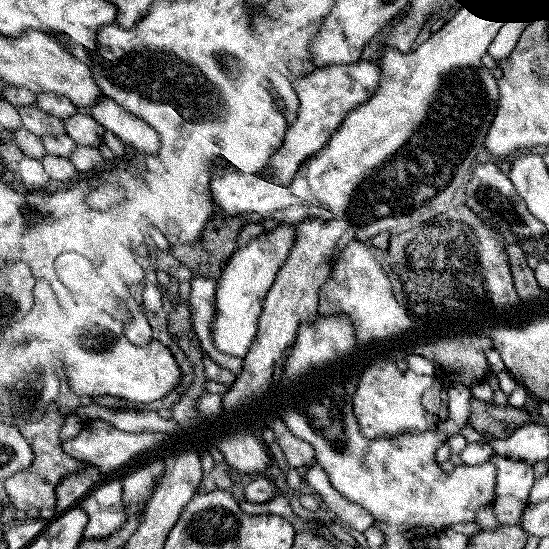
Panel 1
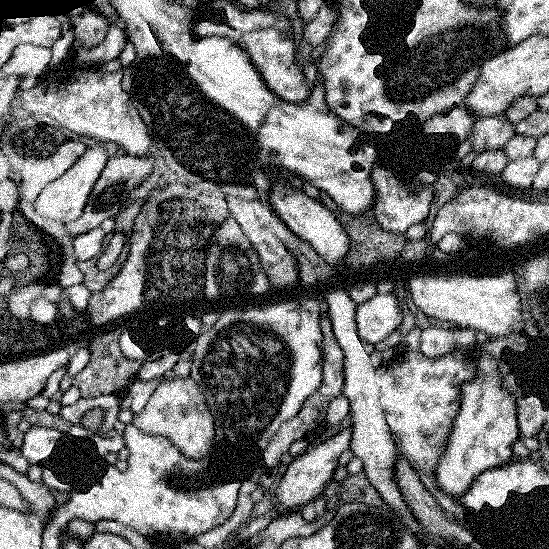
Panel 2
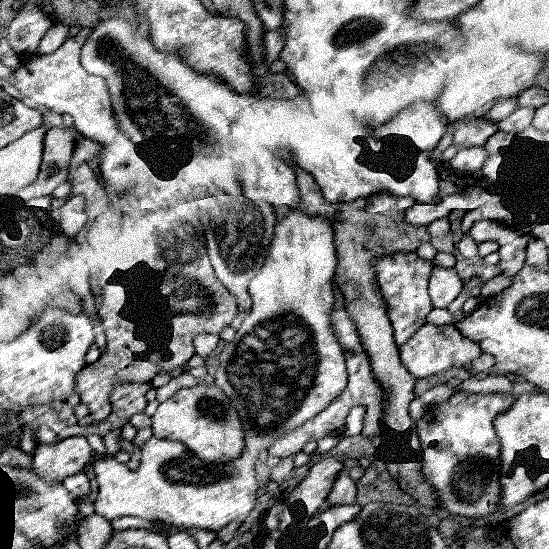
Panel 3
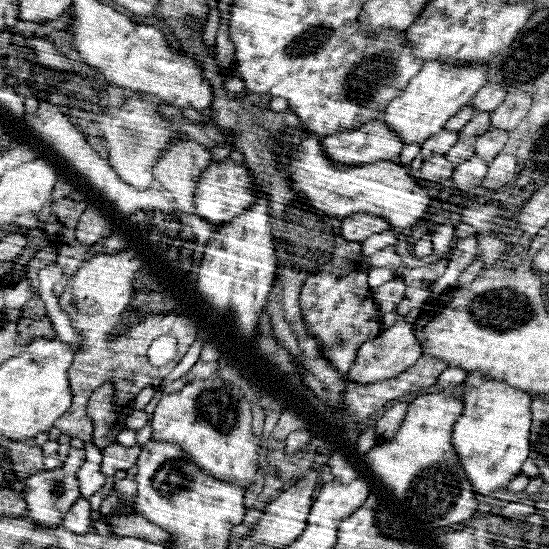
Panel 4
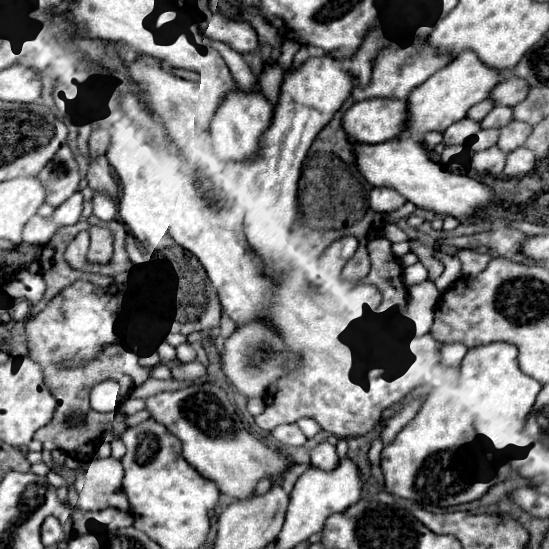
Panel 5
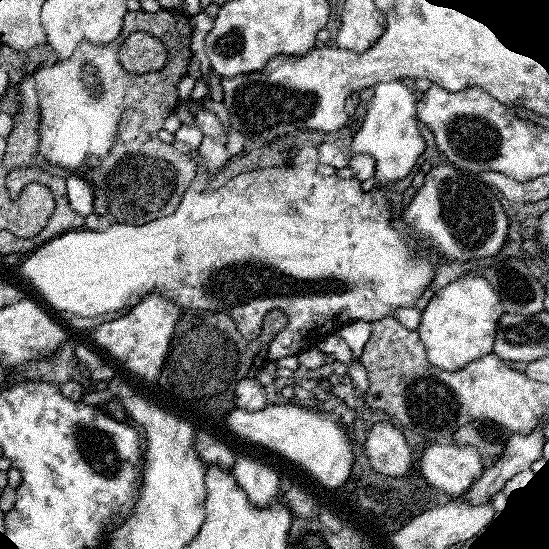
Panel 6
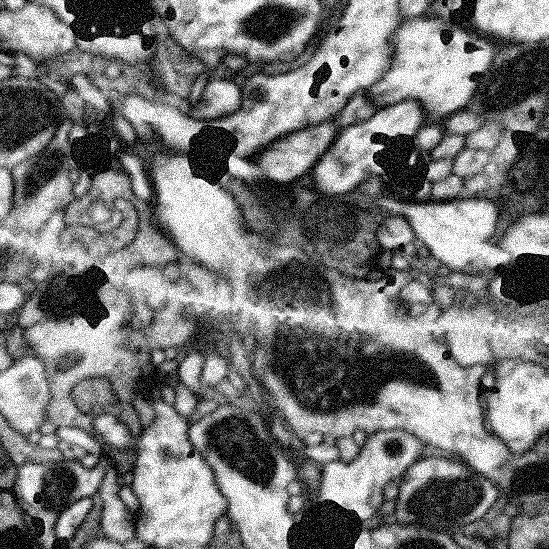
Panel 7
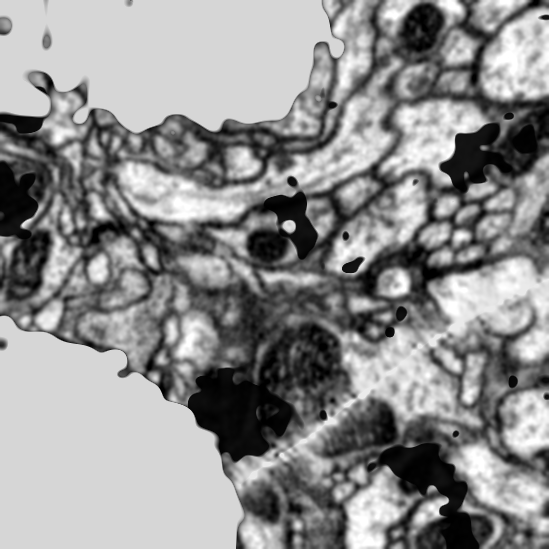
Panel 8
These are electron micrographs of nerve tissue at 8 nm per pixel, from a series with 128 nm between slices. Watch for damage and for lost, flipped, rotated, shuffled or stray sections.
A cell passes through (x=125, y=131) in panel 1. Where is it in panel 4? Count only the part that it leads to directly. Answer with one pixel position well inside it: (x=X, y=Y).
(x=375, y=141)

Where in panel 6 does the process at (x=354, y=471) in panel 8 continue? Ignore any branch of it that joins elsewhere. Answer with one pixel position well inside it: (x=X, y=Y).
(x=363, y=165)

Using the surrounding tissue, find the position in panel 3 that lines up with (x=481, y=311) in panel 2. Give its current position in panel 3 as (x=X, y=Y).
(x=525, y=353)

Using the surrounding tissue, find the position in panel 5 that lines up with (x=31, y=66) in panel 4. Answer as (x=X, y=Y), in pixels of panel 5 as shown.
(x=76, y=31)

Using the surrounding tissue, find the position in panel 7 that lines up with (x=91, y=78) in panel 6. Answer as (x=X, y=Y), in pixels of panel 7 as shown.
(x=83, y=353)

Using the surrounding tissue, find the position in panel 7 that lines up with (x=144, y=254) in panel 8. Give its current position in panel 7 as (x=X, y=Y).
(x=146, y=189)

